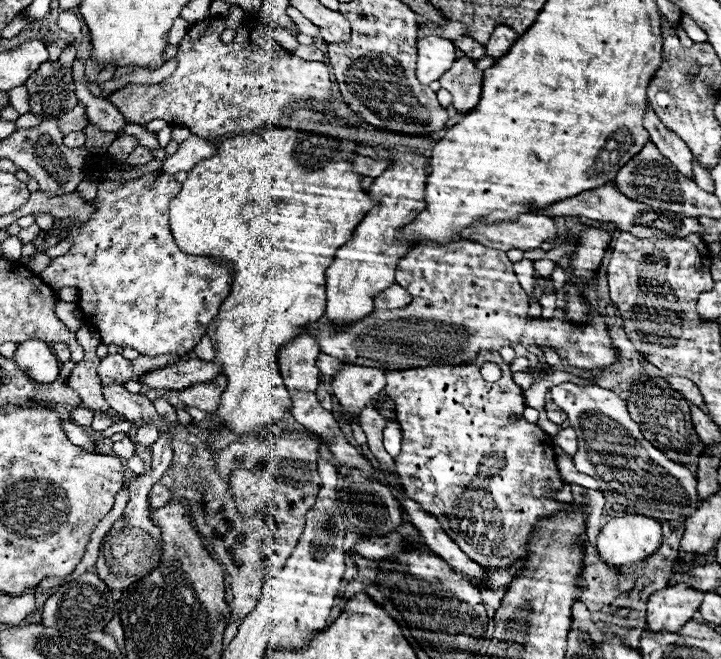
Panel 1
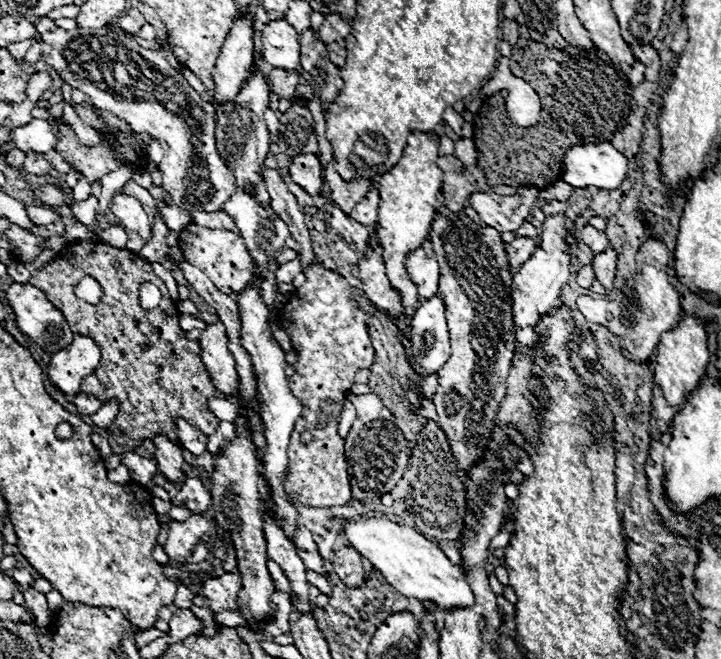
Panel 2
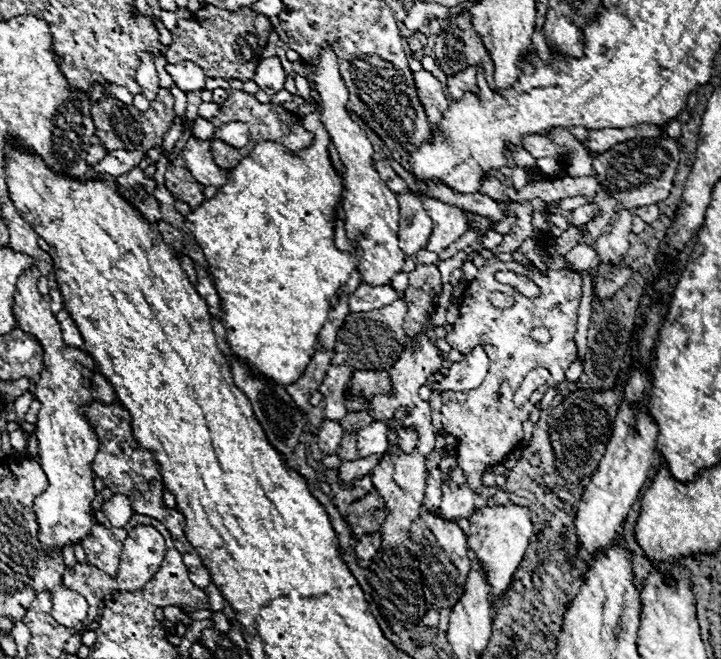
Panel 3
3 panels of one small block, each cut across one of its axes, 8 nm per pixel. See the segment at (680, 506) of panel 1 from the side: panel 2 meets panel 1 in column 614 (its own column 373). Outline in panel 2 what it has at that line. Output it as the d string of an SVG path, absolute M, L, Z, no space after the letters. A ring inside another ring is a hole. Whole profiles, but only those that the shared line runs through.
M348 392L346 400L350 400L358 412L356 422L352 424L344 442L352 496L364 502L378 502L380 496L384 496L394 488L394 484L402 478L404 468L408 466L408 454L402 442L404 438L394 422L394 416L388 412L388 408L380 402L376 394L356 396Z

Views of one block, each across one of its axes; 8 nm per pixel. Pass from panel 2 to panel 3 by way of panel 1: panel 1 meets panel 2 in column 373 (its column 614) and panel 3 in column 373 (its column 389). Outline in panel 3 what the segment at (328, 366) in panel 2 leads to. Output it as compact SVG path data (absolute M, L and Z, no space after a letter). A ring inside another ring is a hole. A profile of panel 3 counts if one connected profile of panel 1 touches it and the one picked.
M402 298L378 310L346 316L334 346L336 350L334 364L350 366L354 370L386 370L388 372L406 346L406 334L402 330L404 318L406 318L406 302Z

